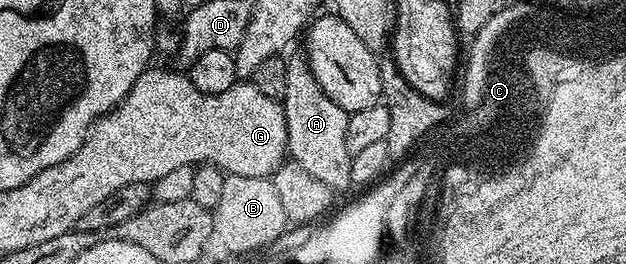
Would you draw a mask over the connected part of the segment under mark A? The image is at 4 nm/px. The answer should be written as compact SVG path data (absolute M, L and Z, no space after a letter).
M304 54L290 58L287 62L287 93L283 100L285 120L289 133L288 154L307 173L319 177L319 181L327 179L345 179L351 177L351 161L347 149L347 121L350 112L345 111L315 81L315 73L309 67L308 58Z

